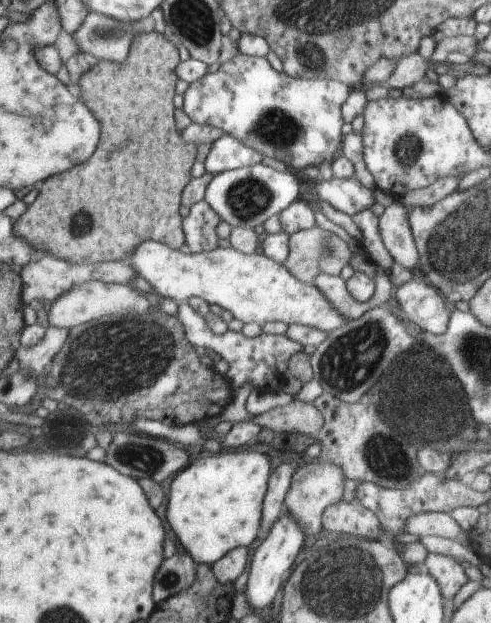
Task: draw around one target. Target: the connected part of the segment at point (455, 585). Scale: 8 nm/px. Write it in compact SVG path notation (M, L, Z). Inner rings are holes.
M429 553L423 564L423 570L438 583L446 602L452 600L469 581L461 566L461 560L448 555Z

